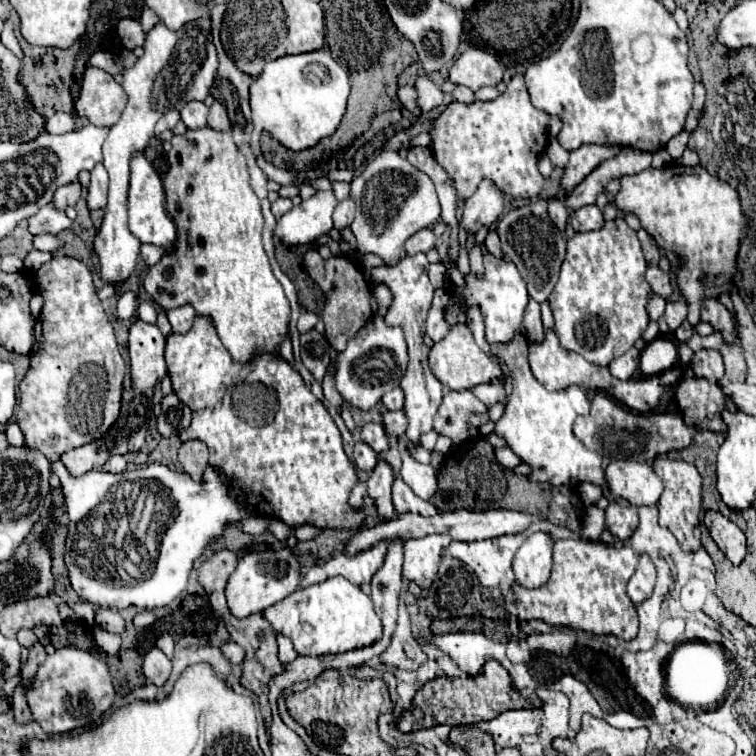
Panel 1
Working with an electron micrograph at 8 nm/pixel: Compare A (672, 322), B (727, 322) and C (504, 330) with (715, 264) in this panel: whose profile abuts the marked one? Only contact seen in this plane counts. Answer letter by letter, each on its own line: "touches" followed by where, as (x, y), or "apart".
A: touches (687, 310)
B: touches (702, 303)
C: apart

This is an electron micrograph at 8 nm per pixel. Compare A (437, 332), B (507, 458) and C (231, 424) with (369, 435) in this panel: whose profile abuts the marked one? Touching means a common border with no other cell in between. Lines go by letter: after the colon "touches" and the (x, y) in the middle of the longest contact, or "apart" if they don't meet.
A: apart
B: apart
C: apart

